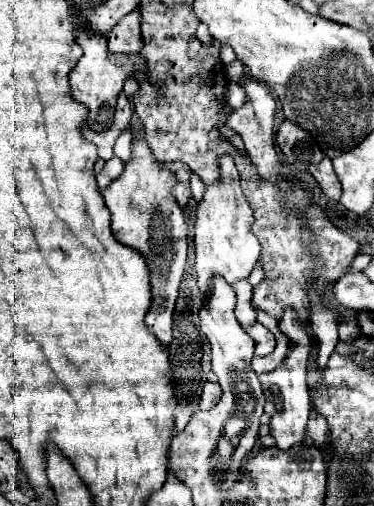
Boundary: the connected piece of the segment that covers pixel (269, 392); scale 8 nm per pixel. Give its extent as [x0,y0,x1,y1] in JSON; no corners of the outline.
[261,311,311,451]

